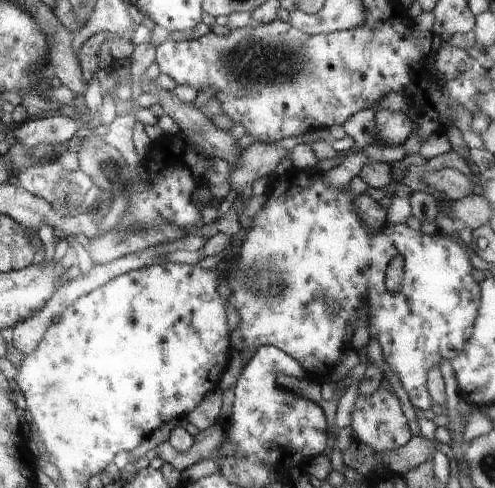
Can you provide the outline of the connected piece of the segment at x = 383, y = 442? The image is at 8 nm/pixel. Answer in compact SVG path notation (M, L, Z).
M381 386L370 395L360 395L359 392L351 413L350 426L356 435L355 440L365 444L376 453L398 449L413 438L399 399L393 391L385 390Z

